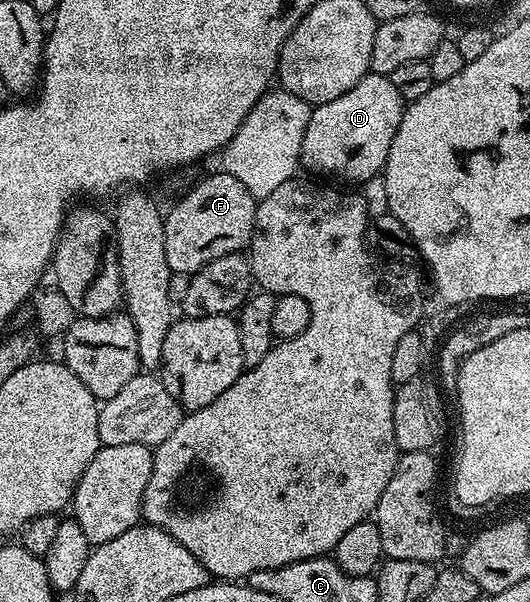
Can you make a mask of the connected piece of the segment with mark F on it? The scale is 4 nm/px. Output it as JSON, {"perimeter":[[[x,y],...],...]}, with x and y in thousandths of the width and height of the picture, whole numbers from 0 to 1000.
{"perimeter":[[[409,286],[394,296],[385,296],[357,322],[347,322],[332,336],[332,344],[325,350],[315,350],[309,364],[309,390],[313,392],[313,439],[328,455],[364,457],[379,449],[396,432],[411,432],[411,425],[443,422],[458,417],[474,404],[475,379],[483,372],[485,331],[457,312],[451,299],[442,299],[442,292]]]}

